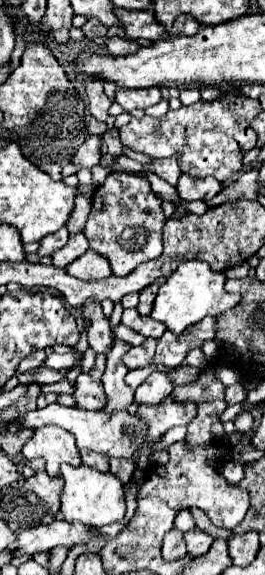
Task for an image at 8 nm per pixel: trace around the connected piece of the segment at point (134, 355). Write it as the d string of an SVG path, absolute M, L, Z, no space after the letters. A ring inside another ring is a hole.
M145 339L143 345L139 347L131 347L131 351L127 351L127 355L123 355L123 363L129 369L137 369L137 367L147 367L155 355L155 339Z

